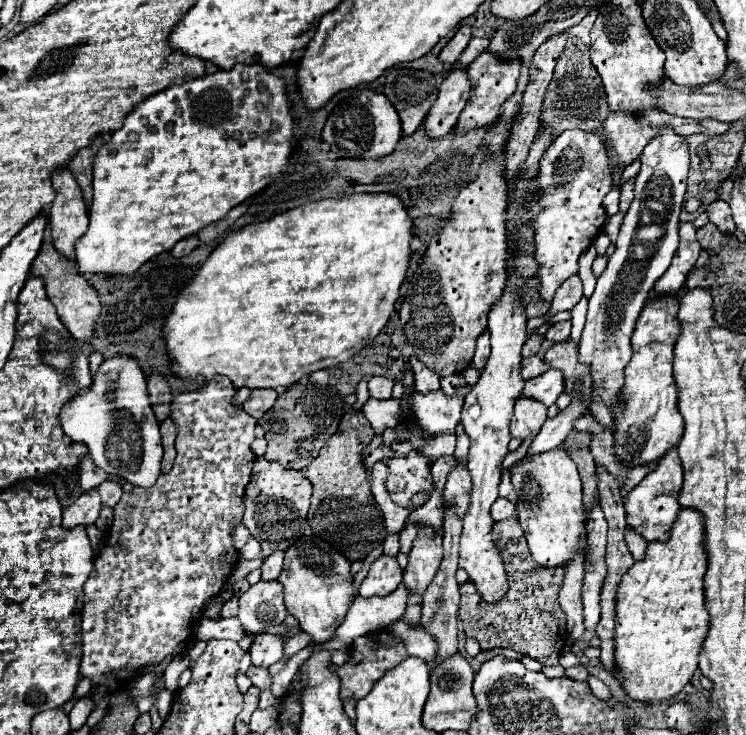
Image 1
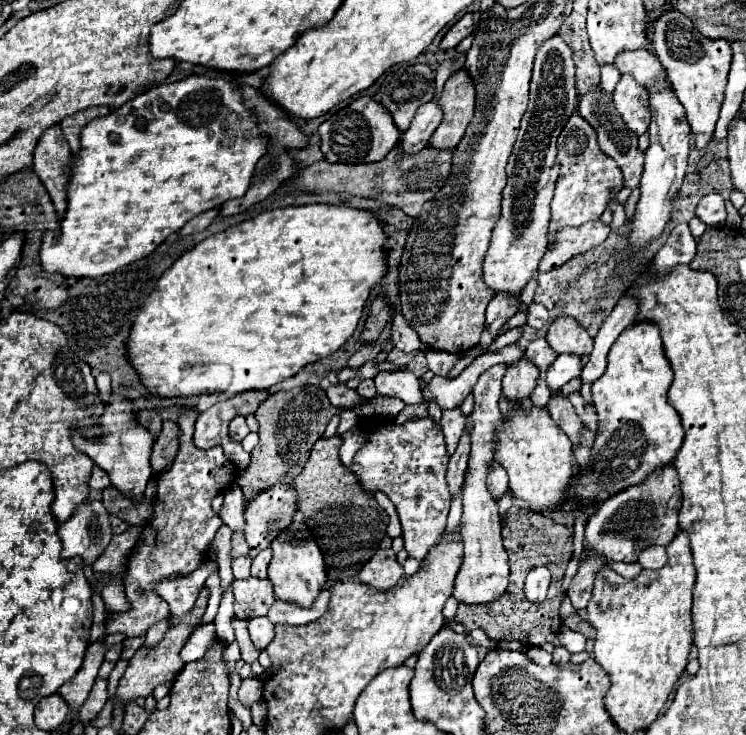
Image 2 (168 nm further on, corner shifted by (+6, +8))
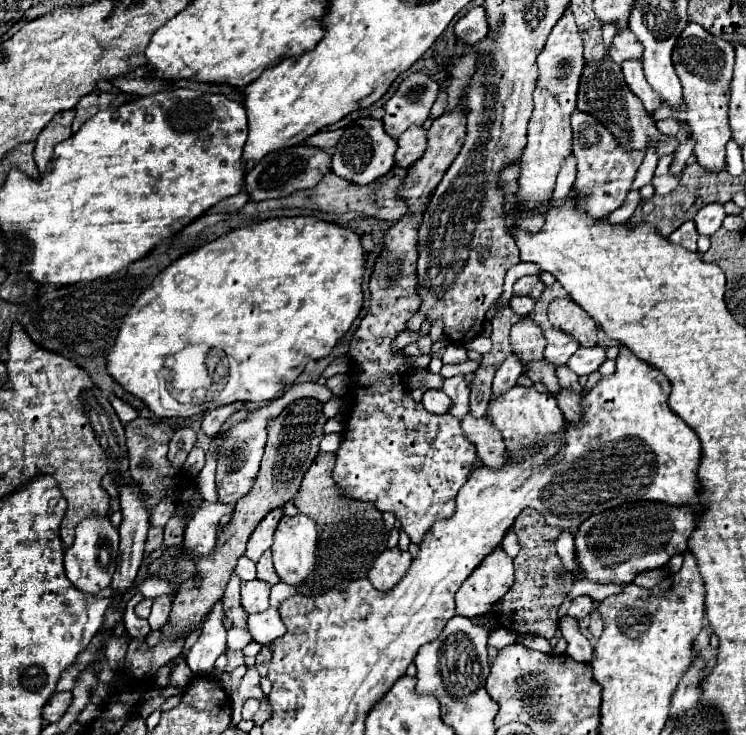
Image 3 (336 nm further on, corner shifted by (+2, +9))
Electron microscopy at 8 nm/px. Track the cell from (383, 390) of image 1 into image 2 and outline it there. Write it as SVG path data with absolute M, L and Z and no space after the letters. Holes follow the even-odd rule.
M398 370L398 372L380 372L376 378L376 392L384 396L396 396L404 400L406 404L424 404L420 380L408 372L408 370Z

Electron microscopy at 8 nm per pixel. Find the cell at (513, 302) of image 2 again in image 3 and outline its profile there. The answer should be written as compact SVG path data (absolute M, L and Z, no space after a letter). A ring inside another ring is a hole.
M538 275L520 277L514 283L514 295L516 297L532 297L532 299L538 299L542 291L544 291L544 285L540 283L540 277Z

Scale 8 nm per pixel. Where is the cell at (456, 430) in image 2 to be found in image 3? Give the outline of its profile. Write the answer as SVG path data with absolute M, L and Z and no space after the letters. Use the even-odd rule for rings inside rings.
M456 375L446 379L442 391L452 399L452 407L448 409L448 413L456 419L464 419L464 415L468 413L468 385L464 381L464 375Z

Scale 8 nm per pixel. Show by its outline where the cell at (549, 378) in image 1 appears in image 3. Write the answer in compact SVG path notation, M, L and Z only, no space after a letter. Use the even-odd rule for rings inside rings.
M580 347L570 359L568 359L568 369L572 369L576 375L590 375L598 369L598 365L606 359L606 351L604 347L592 347L592 349L586 349L586 347Z

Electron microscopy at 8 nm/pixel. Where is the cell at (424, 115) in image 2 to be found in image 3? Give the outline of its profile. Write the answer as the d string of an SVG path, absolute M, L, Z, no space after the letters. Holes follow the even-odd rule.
M408 127L408 131L404 131L398 137L398 151L396 151L394 161L400 167L410 167L416 159L420 159L424 149L426 149L426 129Z

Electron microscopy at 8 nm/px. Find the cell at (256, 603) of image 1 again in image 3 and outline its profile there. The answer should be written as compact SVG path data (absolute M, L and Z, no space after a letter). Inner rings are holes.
M260 579L242 581L240 595L242 595L242 607L248 613L262 613L268 609L270 585L266 581L260 581Z

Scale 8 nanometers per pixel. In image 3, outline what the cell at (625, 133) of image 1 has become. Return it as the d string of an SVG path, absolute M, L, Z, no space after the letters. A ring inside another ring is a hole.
M628 61L622 63L622 73L626 79L626 85L630 87L630 91L644 103L646 113L652 117L654 111L660 107L660 99L656 97L656 93L648 87L646 79L644 79L644 71L640 67L640 61Z

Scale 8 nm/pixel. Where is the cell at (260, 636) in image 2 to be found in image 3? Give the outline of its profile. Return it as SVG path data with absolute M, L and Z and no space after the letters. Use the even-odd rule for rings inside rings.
M266 609L264 613L254 613L248 617L248 629L256 643L270 645L274 639L286 633L286 627L278 615L278 609Z

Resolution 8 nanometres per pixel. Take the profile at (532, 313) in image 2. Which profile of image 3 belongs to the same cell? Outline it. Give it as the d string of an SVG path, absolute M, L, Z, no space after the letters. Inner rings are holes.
M512 297L510 299L510 307L518 315L532 315L534 299L530 299L530 297Z

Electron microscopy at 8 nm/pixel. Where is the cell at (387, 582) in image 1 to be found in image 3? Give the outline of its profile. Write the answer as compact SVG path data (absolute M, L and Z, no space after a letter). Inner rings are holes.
M398 547L386 549L384 553L378 555L376 563L368 571L368 579L378 591L390 591L408 573L410 563L412 563L410 553L400 551Z

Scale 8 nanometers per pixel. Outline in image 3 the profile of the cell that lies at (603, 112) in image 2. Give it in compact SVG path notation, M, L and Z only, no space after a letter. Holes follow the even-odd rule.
M602 59L584 67L578 89L578 109L604 123L604 127L608 127L608 131L616 137L616 141L620 141L620 145L624 145L626 151L648 151L652 147L656 149L658 157L664 157L676 149L676 139L658 133L640 99L636 99L636 95L632 95L632 91L626 87L620 65L616 65L612 59Z

